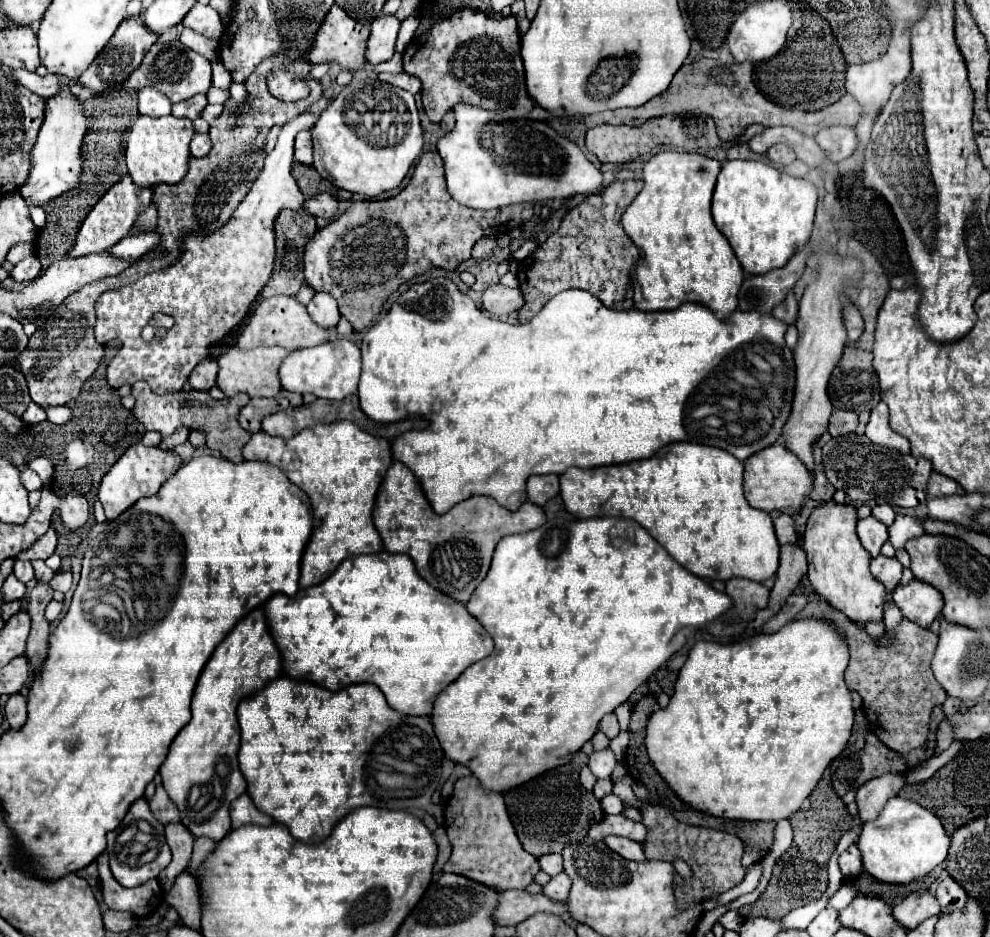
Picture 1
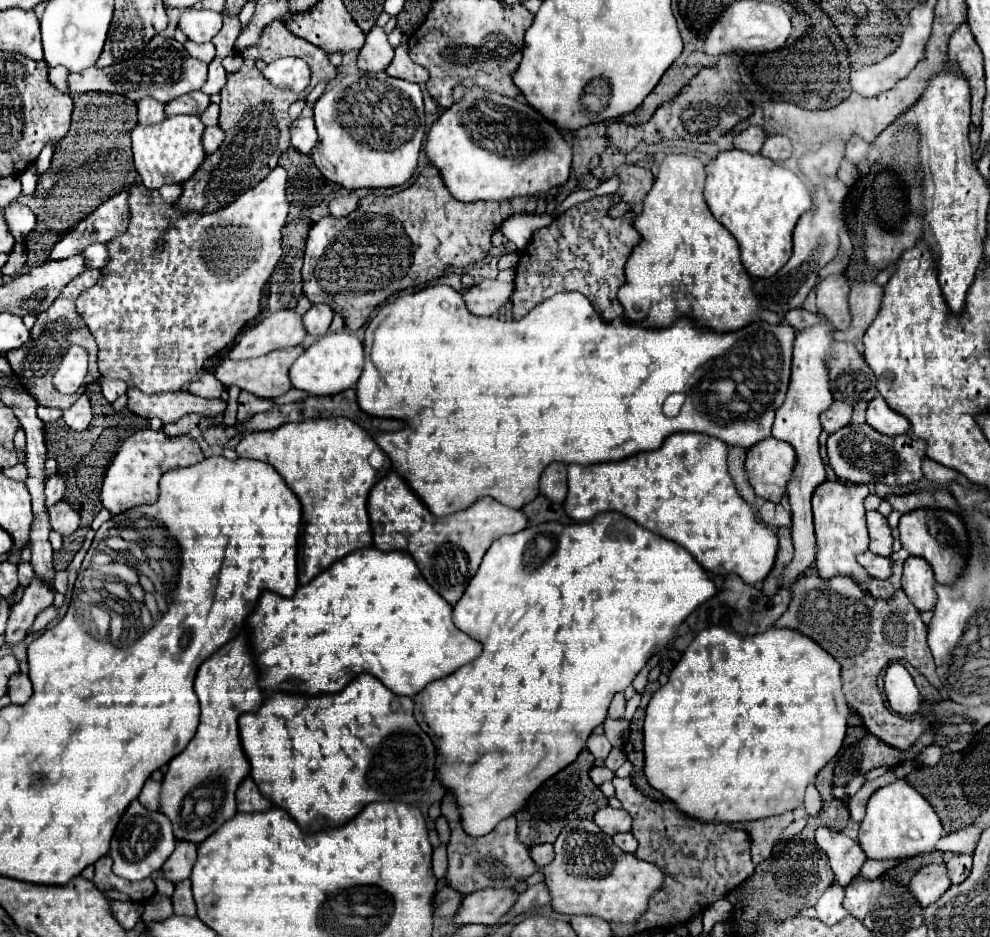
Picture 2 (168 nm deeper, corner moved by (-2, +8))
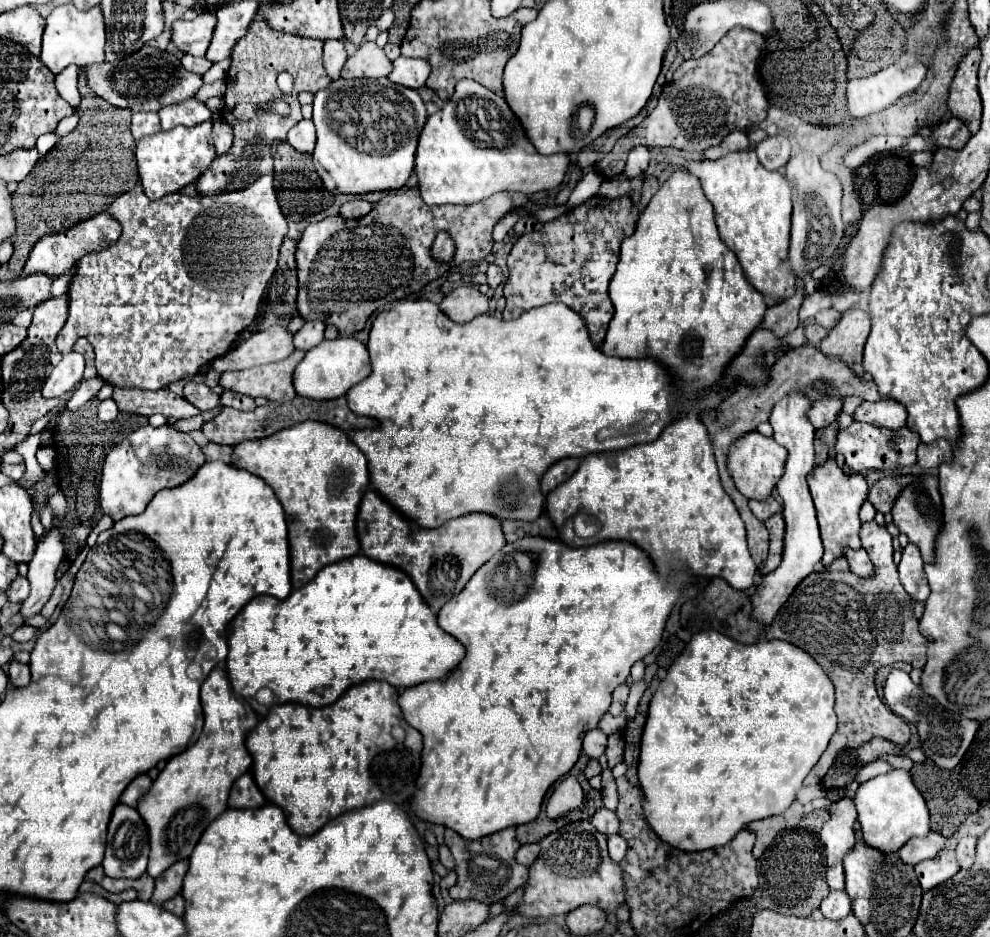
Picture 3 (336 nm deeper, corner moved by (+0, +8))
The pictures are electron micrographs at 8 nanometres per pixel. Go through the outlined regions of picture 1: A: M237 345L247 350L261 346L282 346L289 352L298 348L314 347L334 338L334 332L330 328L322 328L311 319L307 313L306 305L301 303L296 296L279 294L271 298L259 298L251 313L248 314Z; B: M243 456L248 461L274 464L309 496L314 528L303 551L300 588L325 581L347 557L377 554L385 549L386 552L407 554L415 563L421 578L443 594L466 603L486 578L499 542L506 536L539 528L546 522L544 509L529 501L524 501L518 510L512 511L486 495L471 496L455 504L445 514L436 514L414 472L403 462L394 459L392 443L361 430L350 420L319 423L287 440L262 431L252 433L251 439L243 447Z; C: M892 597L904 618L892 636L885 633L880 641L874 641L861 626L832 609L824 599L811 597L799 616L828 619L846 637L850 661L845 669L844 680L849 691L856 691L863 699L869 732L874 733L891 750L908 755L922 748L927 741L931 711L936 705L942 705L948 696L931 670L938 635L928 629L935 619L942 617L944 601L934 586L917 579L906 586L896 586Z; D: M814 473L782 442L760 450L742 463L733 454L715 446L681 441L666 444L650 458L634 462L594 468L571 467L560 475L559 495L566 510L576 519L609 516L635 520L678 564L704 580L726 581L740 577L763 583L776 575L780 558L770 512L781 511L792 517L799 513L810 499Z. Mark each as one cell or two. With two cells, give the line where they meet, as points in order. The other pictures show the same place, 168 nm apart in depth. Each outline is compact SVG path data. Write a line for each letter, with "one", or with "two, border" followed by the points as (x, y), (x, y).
A: one
B: two, border (394, 459), (378, 487), (372, 510), (373, 523), (380, 535), (384, 548)
C: two, border (904, 618), (910, 619), (927, 629)
D: two, border (744, 463), (744, 496), (751, 505), (769, 513)

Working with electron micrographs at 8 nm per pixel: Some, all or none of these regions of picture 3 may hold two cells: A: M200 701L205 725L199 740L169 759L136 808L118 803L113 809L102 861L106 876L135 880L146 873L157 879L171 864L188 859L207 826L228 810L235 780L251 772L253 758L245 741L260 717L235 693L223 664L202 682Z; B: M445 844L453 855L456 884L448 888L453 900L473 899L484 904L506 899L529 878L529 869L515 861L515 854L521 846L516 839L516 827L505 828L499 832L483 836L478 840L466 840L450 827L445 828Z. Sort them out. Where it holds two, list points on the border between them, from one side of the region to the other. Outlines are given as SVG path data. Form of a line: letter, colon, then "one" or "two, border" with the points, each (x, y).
A: two, border (136, 808), (145, 823), (149, 839), (146, 872)
B: one

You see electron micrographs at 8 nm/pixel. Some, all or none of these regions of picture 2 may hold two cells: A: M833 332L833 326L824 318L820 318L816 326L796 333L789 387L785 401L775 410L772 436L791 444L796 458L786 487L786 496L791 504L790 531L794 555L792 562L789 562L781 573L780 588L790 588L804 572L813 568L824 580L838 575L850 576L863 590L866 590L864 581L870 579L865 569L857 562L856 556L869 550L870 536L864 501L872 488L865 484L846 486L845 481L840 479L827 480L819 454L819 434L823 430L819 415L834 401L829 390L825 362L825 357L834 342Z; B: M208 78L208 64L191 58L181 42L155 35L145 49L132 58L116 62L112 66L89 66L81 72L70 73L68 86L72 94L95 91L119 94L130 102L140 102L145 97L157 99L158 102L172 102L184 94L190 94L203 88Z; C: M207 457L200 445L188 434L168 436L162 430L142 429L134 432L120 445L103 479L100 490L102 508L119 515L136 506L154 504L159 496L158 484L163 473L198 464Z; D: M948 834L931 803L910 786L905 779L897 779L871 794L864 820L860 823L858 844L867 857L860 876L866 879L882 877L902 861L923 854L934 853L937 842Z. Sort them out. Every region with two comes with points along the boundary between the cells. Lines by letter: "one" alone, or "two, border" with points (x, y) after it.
A: two, border (826, 479), (811, 495), (814, 535), (817, 542), (817, 552), (813, 562), (814, 567)
B: one
C: one
D: two, border (867, 859), (899, 859), (901, 861)

